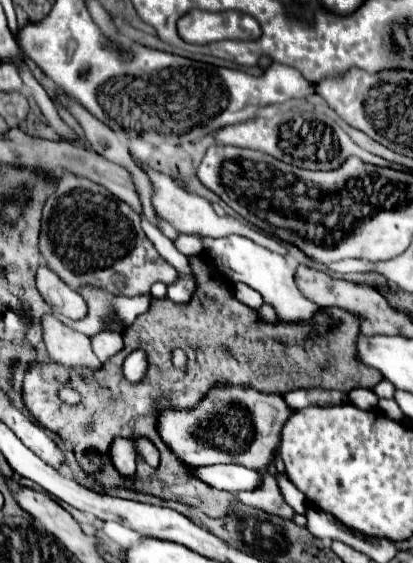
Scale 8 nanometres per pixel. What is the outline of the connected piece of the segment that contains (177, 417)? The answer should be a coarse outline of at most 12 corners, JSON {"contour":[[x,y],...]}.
{"contour":[[213,386],[157,432],[187,466],[265,470],[291,410],[279,394]]}

